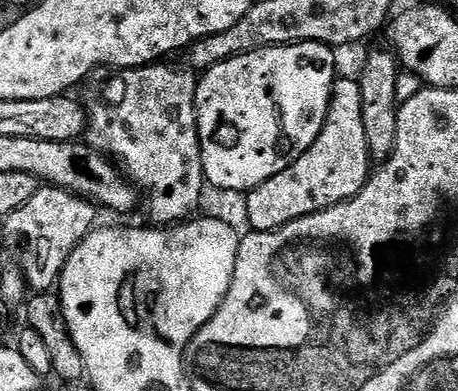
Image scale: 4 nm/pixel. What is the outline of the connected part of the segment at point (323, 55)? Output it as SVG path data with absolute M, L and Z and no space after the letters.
M299 40L297 44L275 44L243 52L201 73L194 109L198 115L202 175L209 187L211 184L222 192L245 194L283 172L310 149L330 105L330 90L336 79L334 56L335 49L329 44Z

